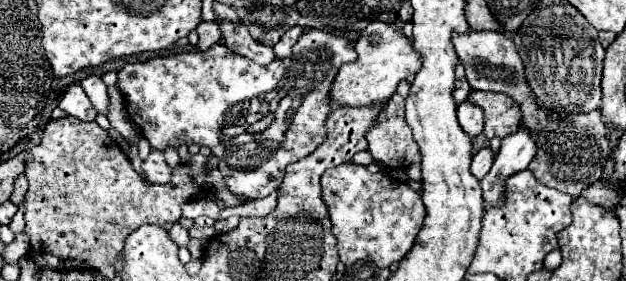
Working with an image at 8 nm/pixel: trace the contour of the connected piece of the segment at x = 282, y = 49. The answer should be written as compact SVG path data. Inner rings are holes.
M295 25L295 27L291 27L291 29L285 31L285 35L283 35L283 37L279 39L279 43L273 47L277 59L285 59L285 57L291 55L291 47L297 43L297 39L301 37L301 33L303 33L303 31L301 31L299 25Z

